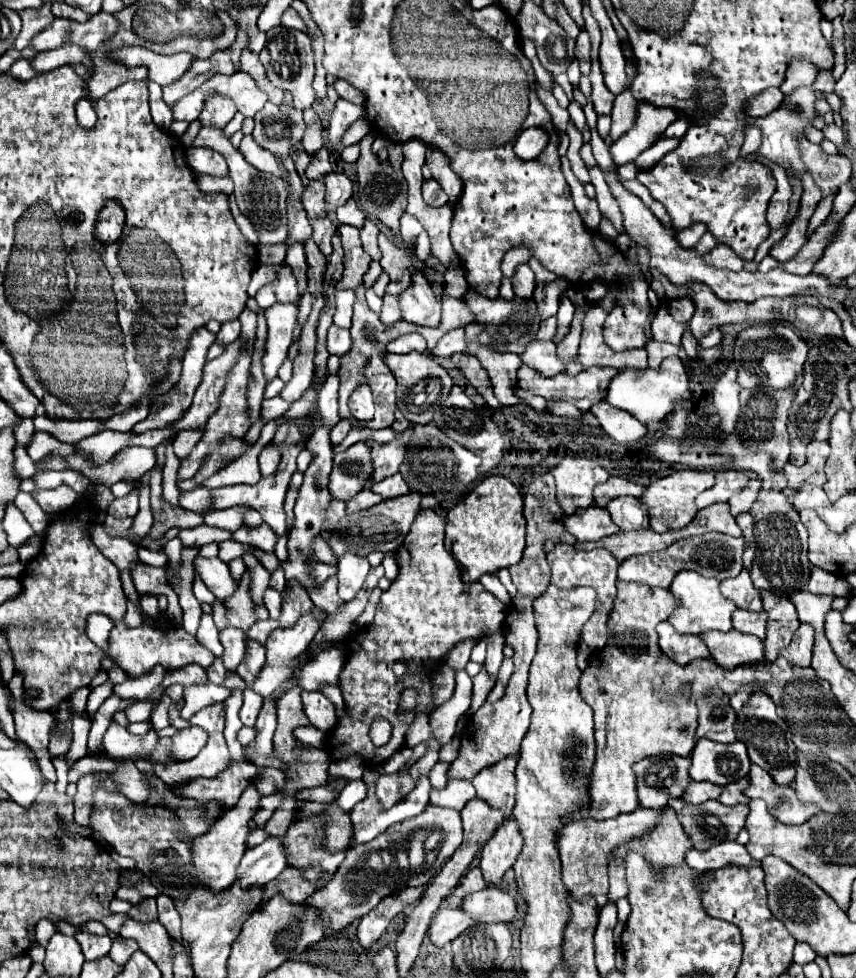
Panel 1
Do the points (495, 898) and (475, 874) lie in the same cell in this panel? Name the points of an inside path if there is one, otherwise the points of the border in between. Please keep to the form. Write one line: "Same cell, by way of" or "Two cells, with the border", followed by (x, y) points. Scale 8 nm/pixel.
Two cells, with the border (459, 908), (459, 905), (461, 905), (467, 895), (482, 891), (488, 886)

